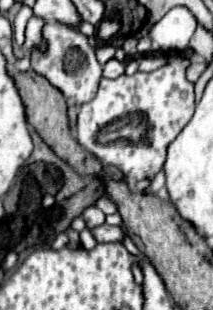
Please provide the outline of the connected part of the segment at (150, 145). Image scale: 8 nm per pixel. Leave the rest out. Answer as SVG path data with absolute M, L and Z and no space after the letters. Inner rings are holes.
M170 55L168 63L158 67L156 71L150 73L136 71L130 77L120 75L116 79L102 79L96 97L90 103L84 103L78 111L76 141L88 153L96 155L102 163L118 167L128 179L134 181L154 179L164 165L168 143L178 135L178 131L182 131L182 127L194 115L194 107L196 107L194 83L186 79L188 65L190 65L188 57ZM130 113L142 113L148 119L150 129L144 141L130 143L126 139L106 139L108 135L102 135L112 125L112 121L124 119Z

